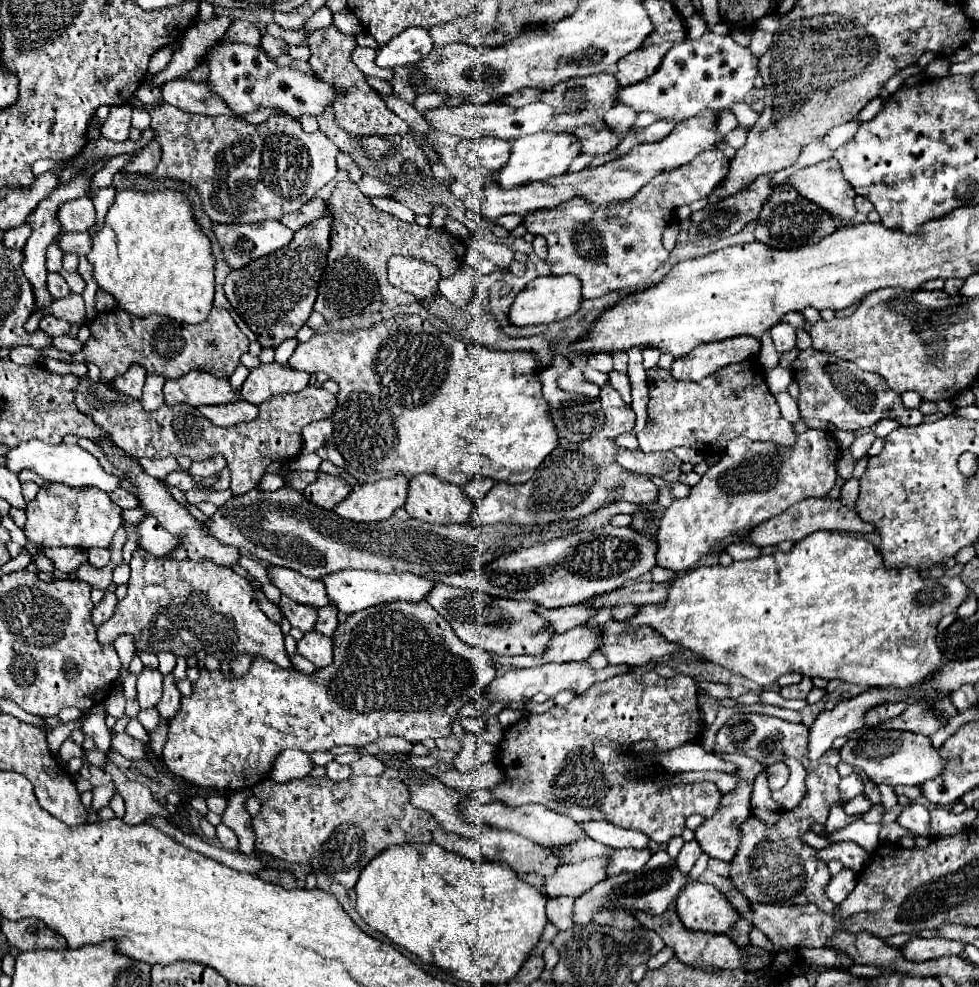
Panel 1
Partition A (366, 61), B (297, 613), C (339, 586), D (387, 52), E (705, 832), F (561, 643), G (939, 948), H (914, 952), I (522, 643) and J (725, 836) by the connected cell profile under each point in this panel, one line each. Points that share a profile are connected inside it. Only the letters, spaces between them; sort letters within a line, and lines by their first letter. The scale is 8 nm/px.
A
B
C
D
E J
F
G H
I

